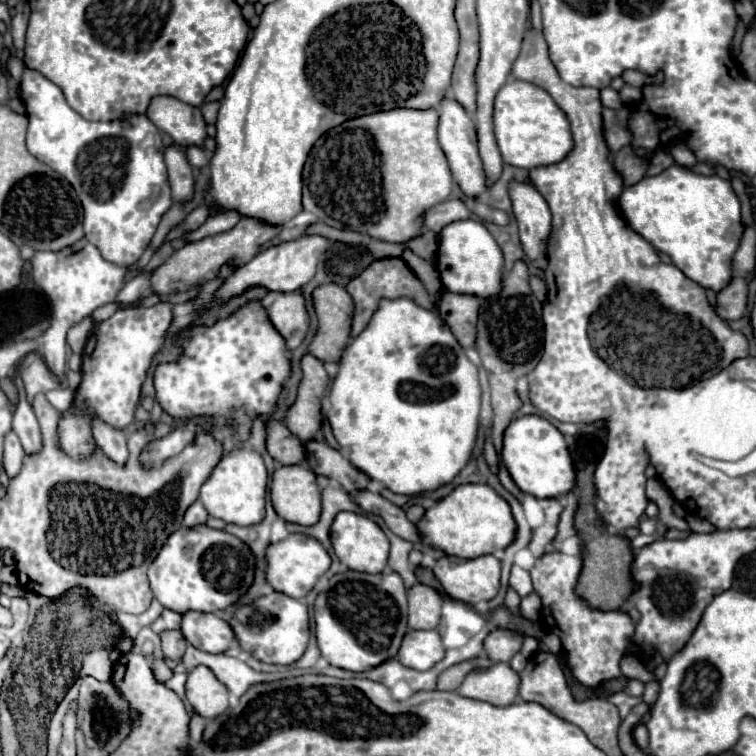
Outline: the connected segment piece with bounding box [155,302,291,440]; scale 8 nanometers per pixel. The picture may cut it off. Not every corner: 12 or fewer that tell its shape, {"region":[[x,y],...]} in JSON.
{"region":[[259,302],[181,338],[155,390],[175,418],[229,414],[245,440],[289,378]]}

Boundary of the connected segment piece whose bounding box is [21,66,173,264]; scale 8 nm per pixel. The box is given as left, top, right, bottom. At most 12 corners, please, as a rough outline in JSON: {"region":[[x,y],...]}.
{"region":[[23,68],[27,150],[85,238],[135,264],[173,202],[145,114],[85,120]]}

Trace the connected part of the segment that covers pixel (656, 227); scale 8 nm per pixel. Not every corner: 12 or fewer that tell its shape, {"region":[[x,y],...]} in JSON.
{"region":[[677,164],[625,188],[625,222],[719,292],[743,236],[731,184]]}

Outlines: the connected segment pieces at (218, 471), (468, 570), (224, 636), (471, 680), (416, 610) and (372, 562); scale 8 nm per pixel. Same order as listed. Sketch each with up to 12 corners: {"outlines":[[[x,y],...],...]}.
{"outlines":[[[253,450],[223,456],[199,490],[213,518],[265,516],[267,470]],[[443,556],[433,574],[473,606],[497,594],[501,564]],[[187,610],[181,632],[201,652],[221,654],[233,630],[215,614]],[[505,662],[465,676],[457,694],[493,706],[517,696]],[[429,586],[407,590],[409,628],[433,630],[443,598]],[[339,512],[329,536],[347,568],[379,574],[389,540],[371,518]]]}

